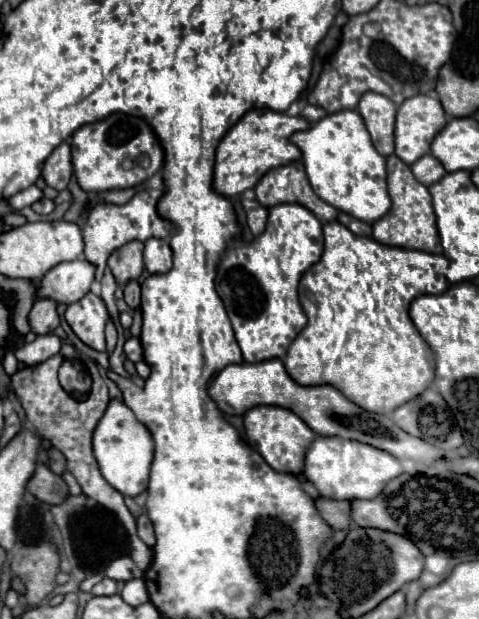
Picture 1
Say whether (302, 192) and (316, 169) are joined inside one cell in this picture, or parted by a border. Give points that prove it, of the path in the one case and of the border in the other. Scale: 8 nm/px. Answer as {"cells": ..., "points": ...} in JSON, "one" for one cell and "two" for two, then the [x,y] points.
{"cells":"two","points":[[302,159],[307,178],[315,194],[321,200],[327,202],[327,204],[334,206],[339,212]]}

